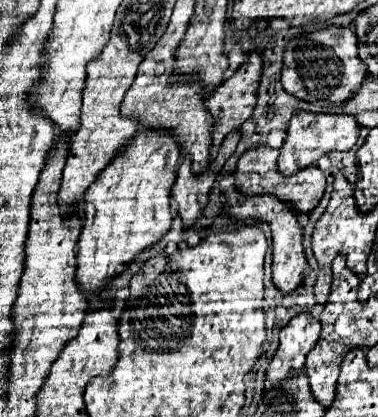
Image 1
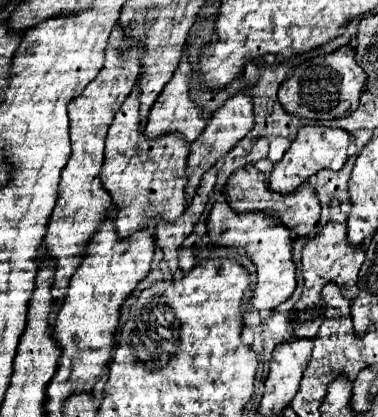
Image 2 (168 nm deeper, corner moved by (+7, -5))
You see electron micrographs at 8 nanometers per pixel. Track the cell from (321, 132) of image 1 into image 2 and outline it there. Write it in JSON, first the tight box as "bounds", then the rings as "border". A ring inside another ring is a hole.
{"bounds":[270,126,350,192],"border":[[[302,126],[290,144],[288,152],[280,162],[274,164],[274,170],[270,174],[270,188],[274,192],[292,192],[300,184],[304,184],[312,174],[316,174],[322,168],[340,170],[344,162],[348,160],[348,144],[350,134],[342,128],[328,128],[328,126]]]}

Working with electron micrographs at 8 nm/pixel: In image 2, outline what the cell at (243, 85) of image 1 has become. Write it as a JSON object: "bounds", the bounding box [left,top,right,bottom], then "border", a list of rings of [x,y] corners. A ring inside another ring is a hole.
{"bounds":[186,92,254,202],"border":[[[236,92],[234,96],[230,96],[208,120],[204,132],[190,144],[190,156],[188,156],[188,184],[186,184],[186,198],[188,202],[192,200],[202,174],[214,166],[228,150],[234,148],[234,144],[238,140],[242,140],[254,126],[254,112],[252,112],[252,96],[244,94],[244,92]]]}

